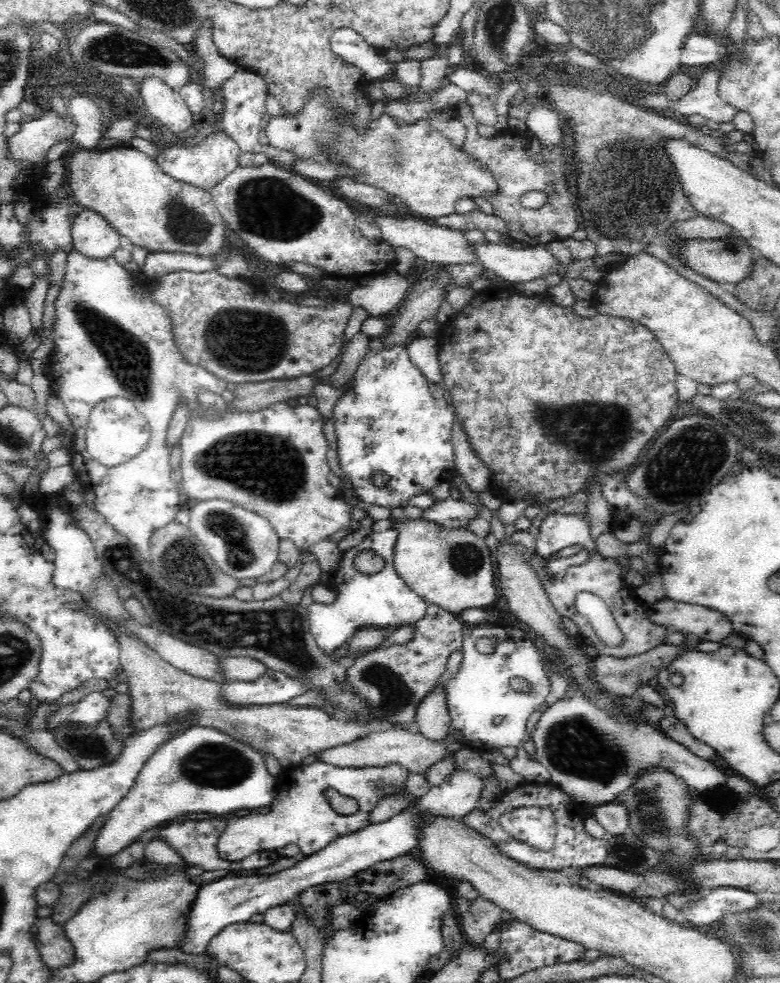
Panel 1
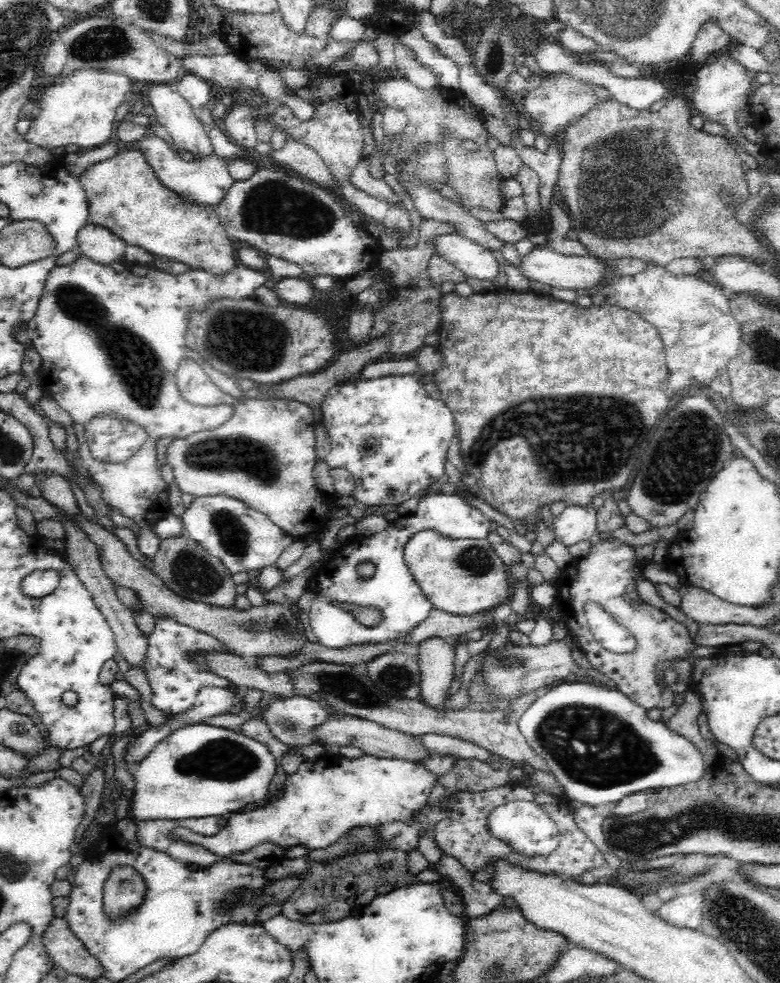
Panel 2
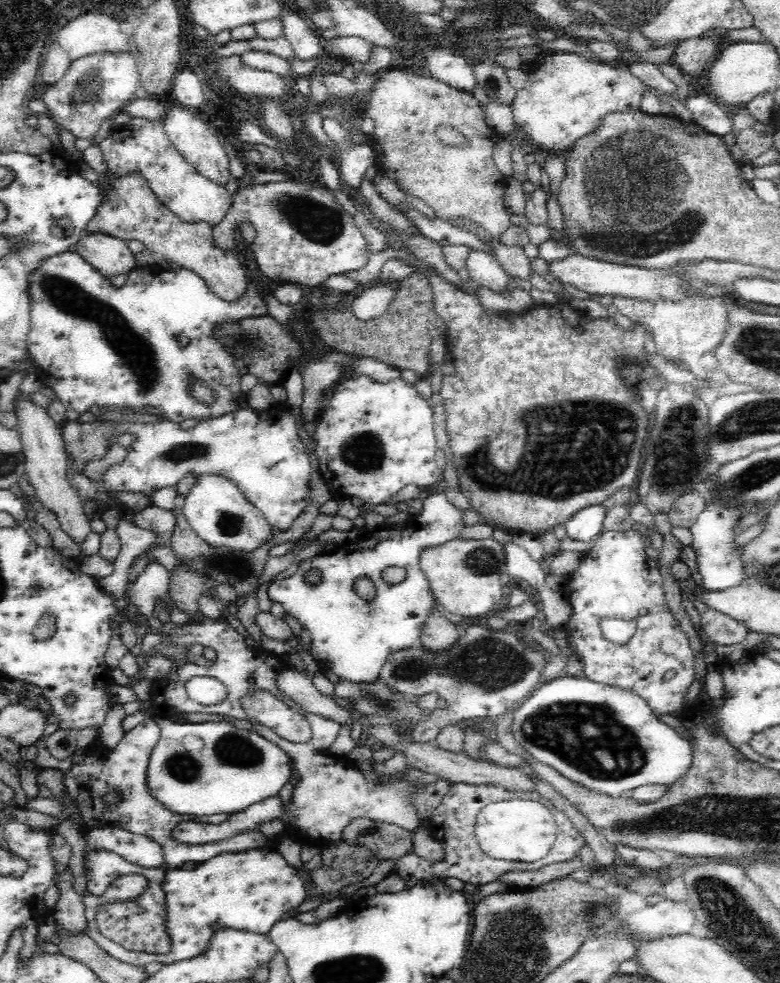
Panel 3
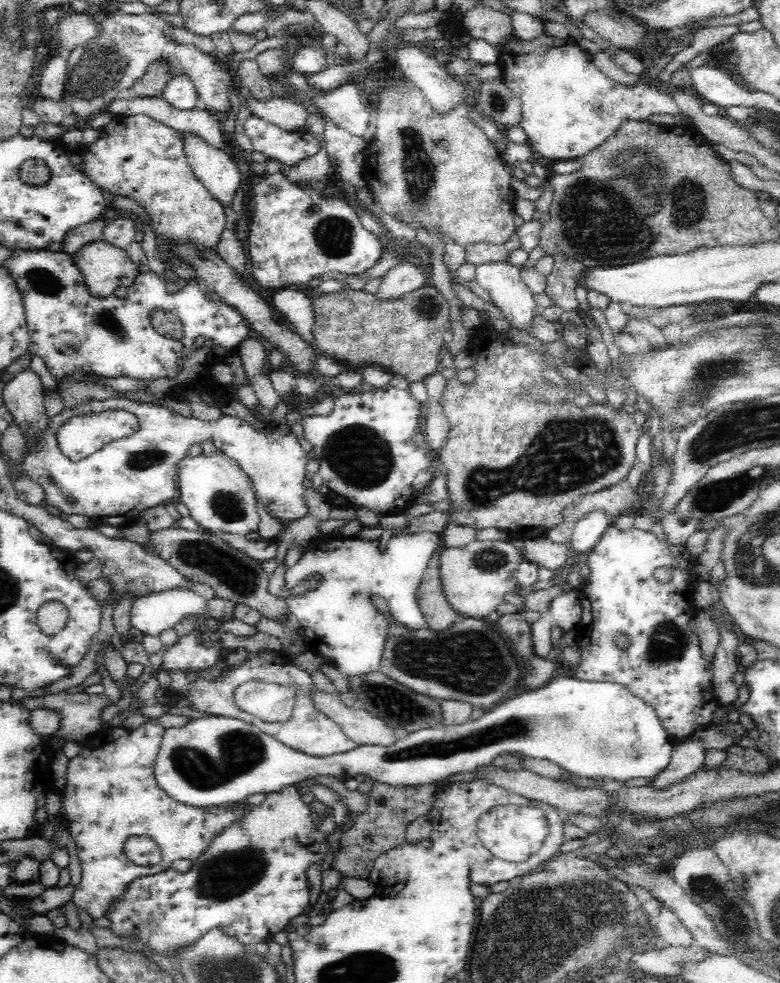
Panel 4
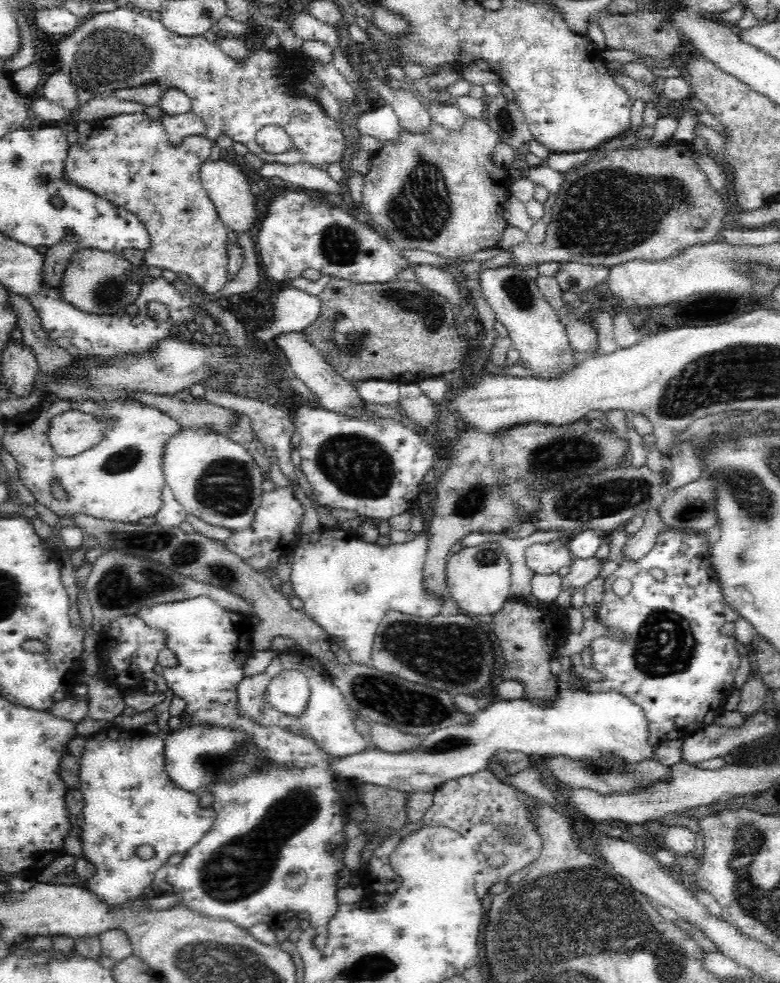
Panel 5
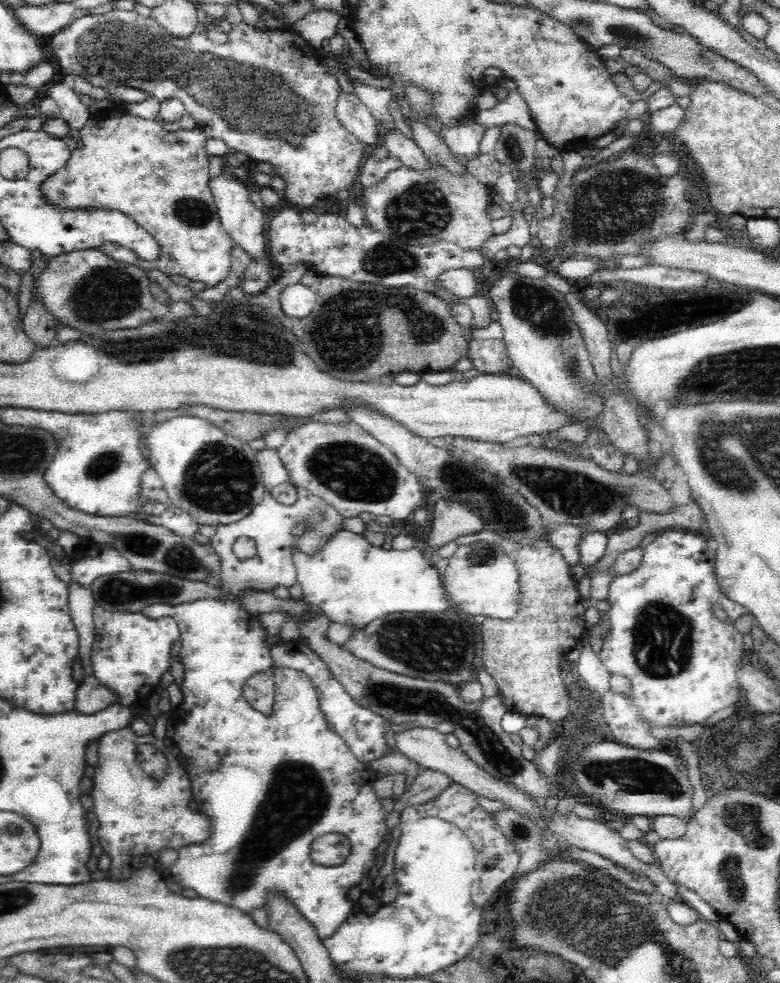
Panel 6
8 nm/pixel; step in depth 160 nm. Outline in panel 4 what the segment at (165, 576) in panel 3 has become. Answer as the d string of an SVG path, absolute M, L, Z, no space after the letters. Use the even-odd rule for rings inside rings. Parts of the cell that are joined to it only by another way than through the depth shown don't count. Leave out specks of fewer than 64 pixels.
M184 586L178 588L166 588L160 592L150 592L144 596L133 598L133 607L131 611L131 625L141 633L150 636L160 636L160 632L166 632L166 628L176 627L180 620L194 618L196 624L204 624L208 618L202 616L202 610L206 606L207 600L196 594L193 590L188 590Z

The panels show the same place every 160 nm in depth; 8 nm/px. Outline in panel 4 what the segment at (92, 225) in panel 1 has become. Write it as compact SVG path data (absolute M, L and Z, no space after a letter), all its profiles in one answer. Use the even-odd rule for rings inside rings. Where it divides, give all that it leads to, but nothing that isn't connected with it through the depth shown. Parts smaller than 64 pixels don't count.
M103 239L80 246L73 261L94 297L110 297L118 286L133 285L139 268L123 248Z

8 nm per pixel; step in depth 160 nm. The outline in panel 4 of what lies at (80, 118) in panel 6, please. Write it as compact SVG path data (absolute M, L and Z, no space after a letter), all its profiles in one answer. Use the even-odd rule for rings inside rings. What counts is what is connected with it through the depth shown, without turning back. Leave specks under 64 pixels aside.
M58 53L52 54L38 76L38 90L44 98L60 101L68 72L67 60Z

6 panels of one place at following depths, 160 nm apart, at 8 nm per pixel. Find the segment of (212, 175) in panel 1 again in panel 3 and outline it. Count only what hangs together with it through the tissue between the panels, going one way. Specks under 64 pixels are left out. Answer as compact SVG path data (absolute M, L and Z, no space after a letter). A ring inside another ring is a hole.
M134 118L128 124L120 125L118 130L114 130L99 144L103 162L111 174L122 178L126 174L139 173L147 180L147 185L158 201L184 222L206 221L213 227L230 209L232 195L224 185L218 185L209 178L202 177L194 166L184 162L184 158L169 142L162 118L156 120Z

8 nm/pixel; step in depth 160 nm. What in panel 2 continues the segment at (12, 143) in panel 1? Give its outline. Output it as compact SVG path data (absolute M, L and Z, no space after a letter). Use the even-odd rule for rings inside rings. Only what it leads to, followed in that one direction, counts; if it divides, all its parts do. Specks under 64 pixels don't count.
M83 68L51 84L40 100L40 112L32 118L30 130L26 132L28 143L44 147L46 151L60 149L70 144L94 149L104 140L114 138L116 108L126 100L132 84L126 75L100 68Z

